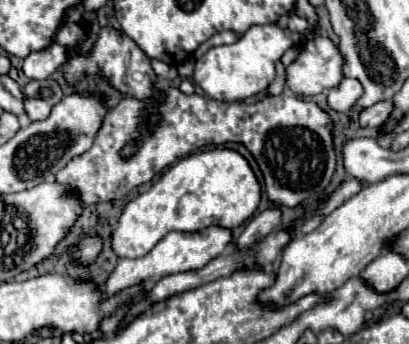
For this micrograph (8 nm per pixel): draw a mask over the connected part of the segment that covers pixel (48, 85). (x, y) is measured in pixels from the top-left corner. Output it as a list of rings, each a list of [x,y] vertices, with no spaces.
[[[52,78],[28,82],[22,88],[22,94],[24,94],[24,110],[26,110],[26,116],[32,122],[34,120],[48,118],[52,106],[62,100],[62,90],[60,90],[60,86]]]

